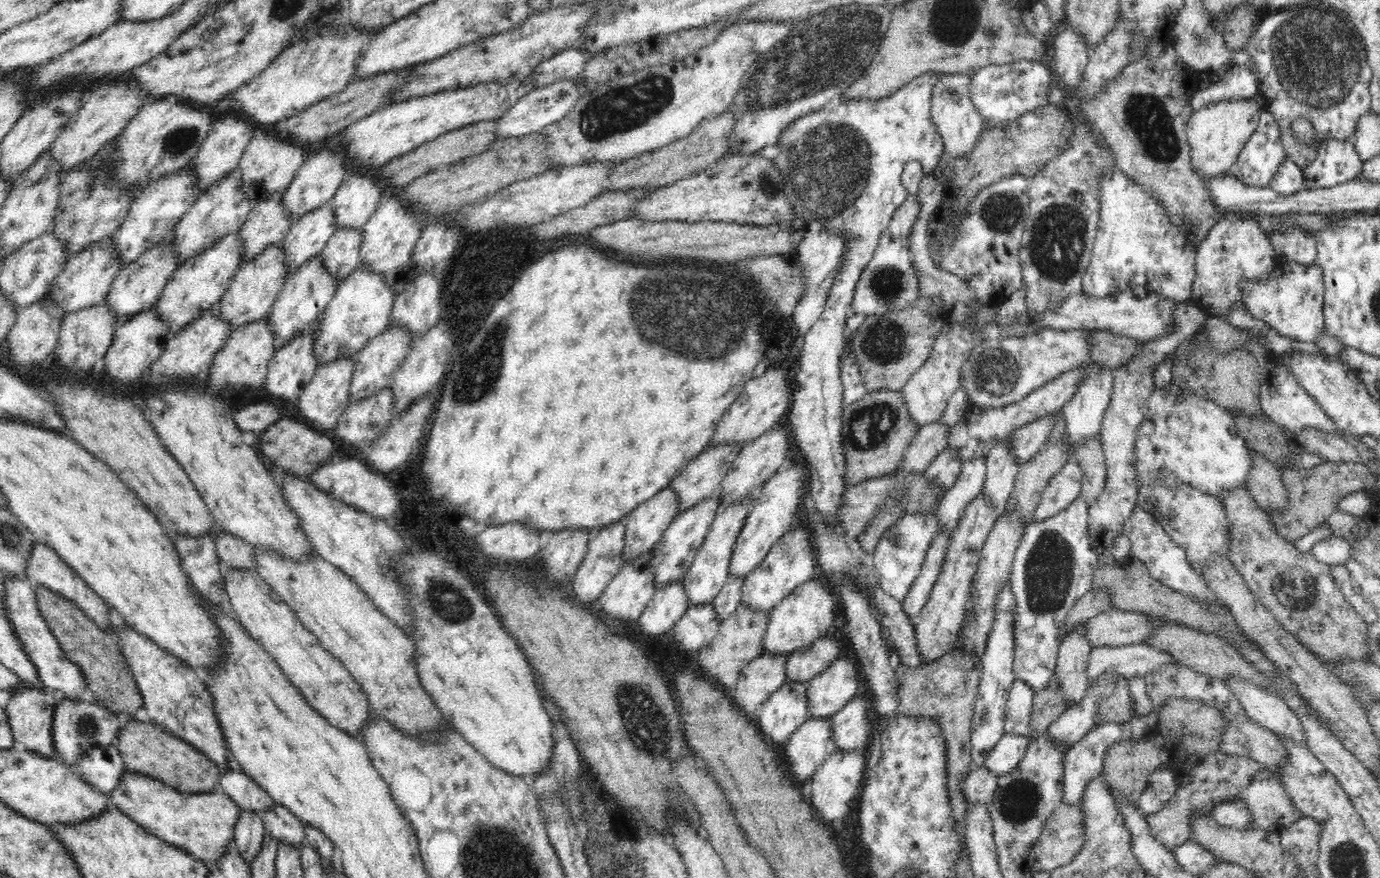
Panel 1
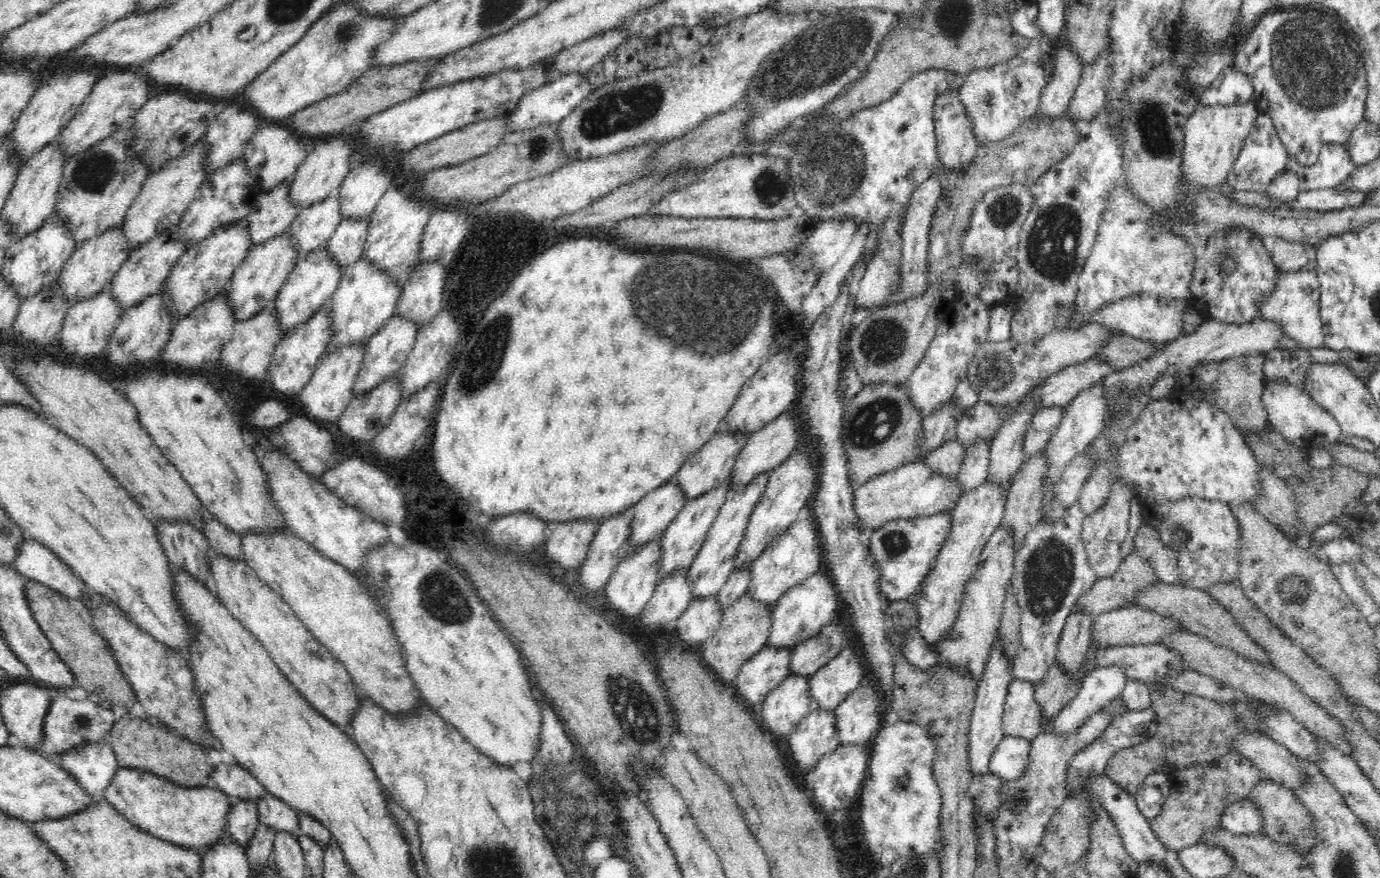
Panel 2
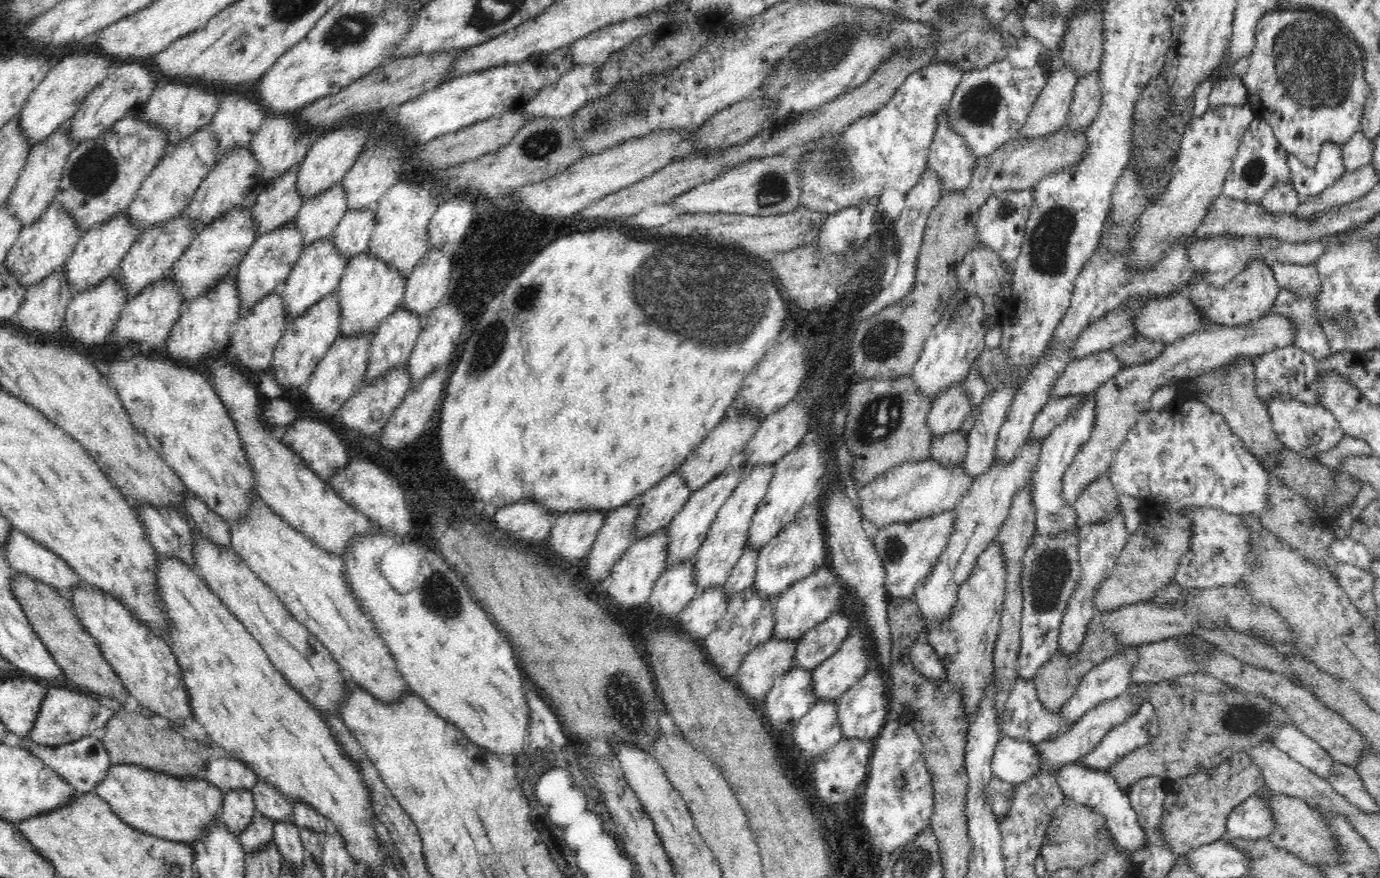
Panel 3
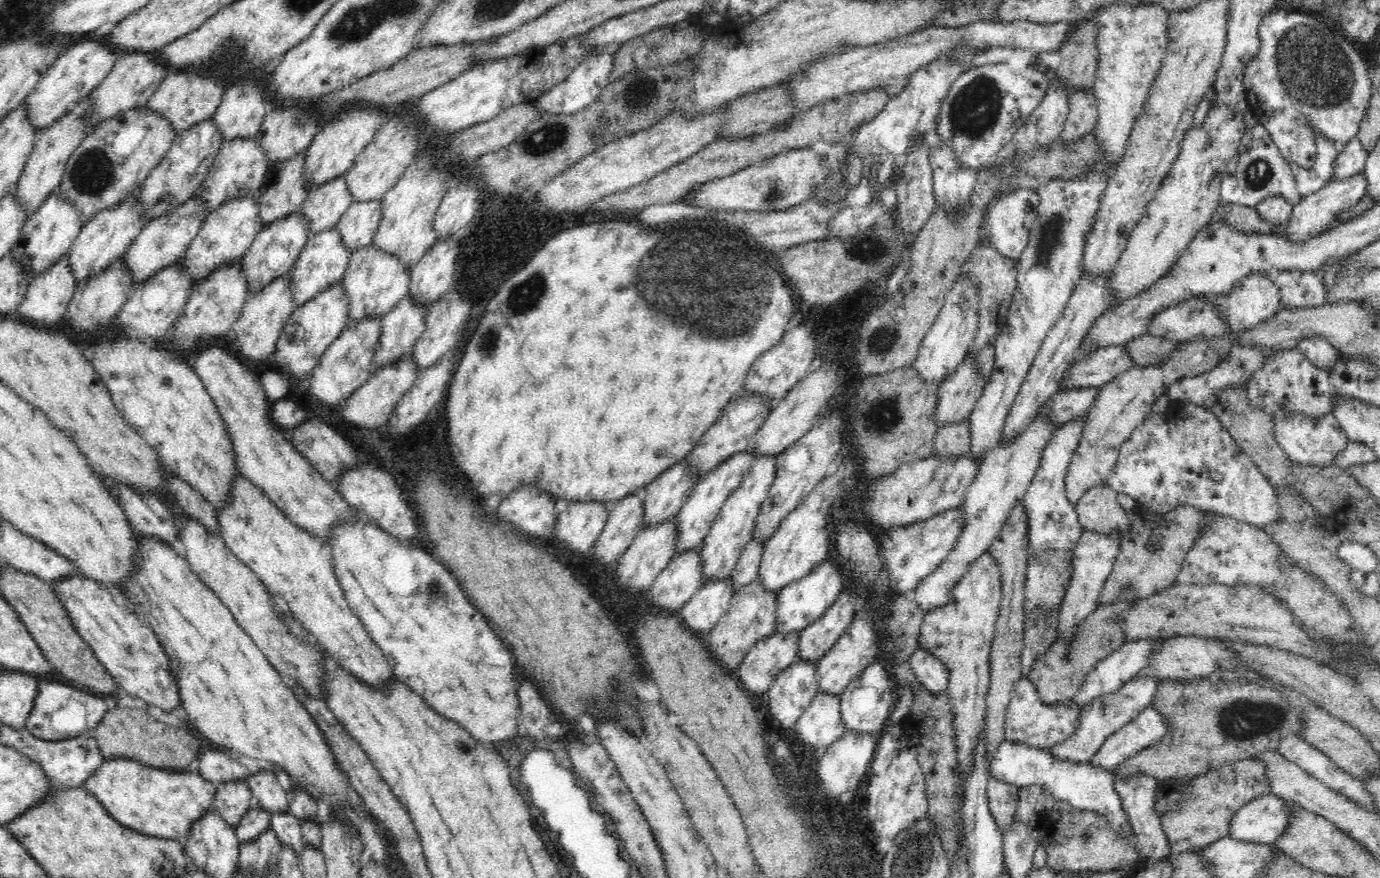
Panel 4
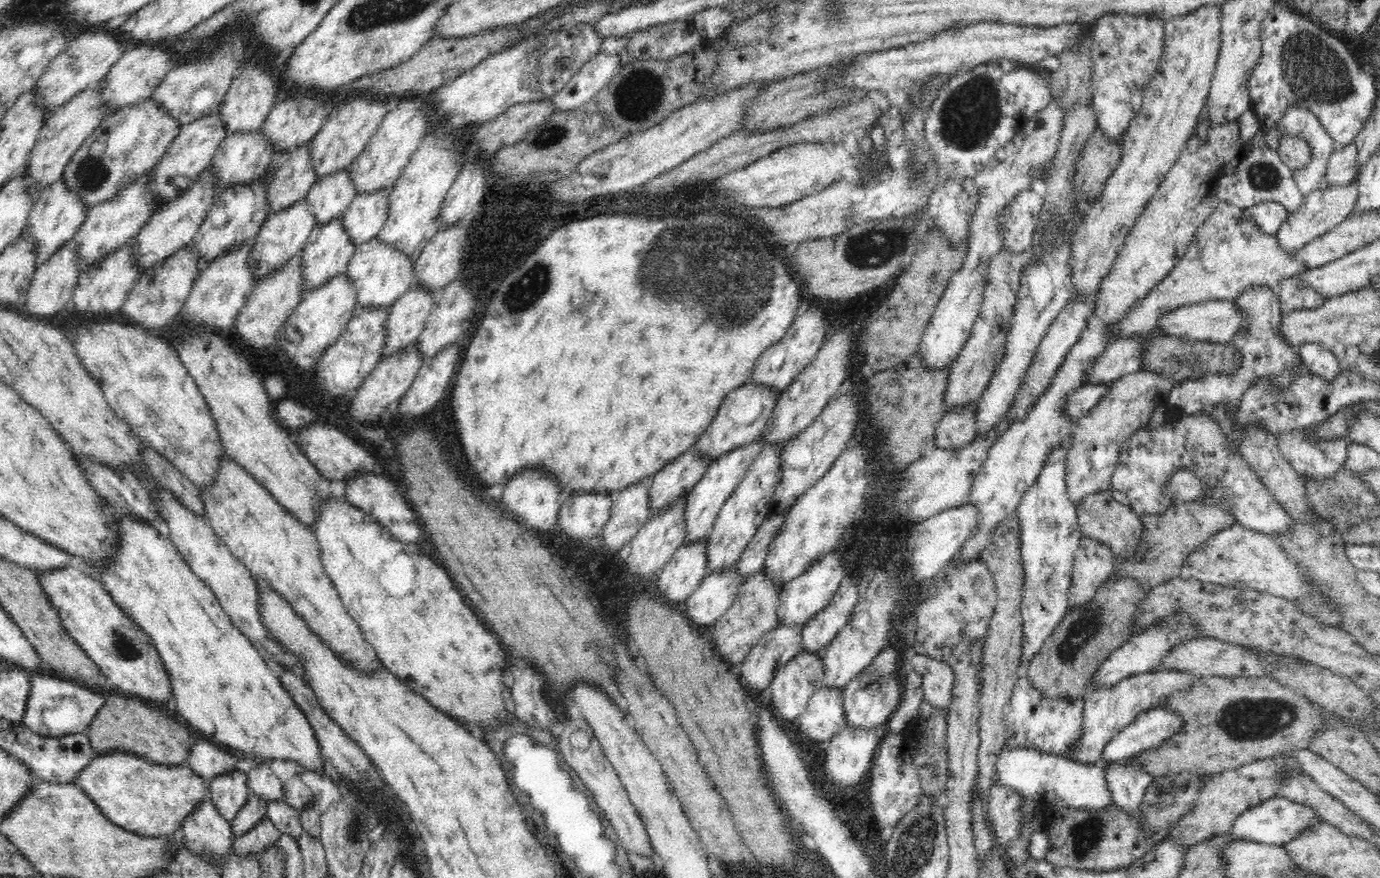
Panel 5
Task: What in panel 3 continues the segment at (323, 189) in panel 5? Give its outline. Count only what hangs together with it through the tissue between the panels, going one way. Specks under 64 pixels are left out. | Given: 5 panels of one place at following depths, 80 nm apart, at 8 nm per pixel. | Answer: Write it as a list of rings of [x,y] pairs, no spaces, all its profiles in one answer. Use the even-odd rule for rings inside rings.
[[[341,182],[304,201],[295,220],[303,235],[304,246],[332,235],[349,210],[347,205],[347,196]]]

